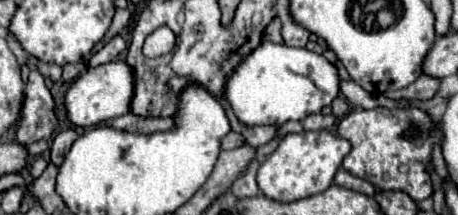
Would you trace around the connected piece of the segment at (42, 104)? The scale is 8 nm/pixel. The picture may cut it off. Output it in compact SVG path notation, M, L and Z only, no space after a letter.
M32 70L26 84L26 100L16 142L23 146L40 139L50 141L56 128L56 114L52 108L54 100L44 84L44 76L38 70Z

